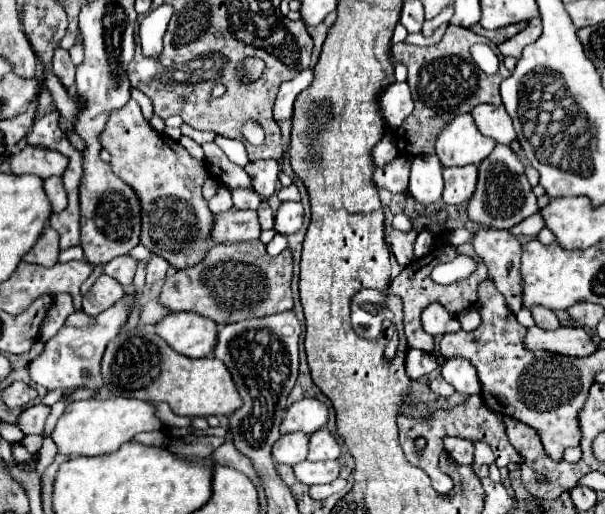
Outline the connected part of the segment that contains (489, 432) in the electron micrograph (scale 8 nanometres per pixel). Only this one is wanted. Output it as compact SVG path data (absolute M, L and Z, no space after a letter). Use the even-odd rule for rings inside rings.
M472 395L468 397L462 405L456 405L454 409L448 409L448 411L438 411L432 421L426 421L420 425L420 429L424 431L418 431L418 425L410 427L410 425L400 425L400 445L408 457L408 461L416 467L422 467L428 477L432 479L432 487L438 491L438 493L448 493L450 491L450 477L444 475L440 469L438 469L438 455L442 453L442 437L446 435L456 435L456 437L462 437L462 439L470 439L470 441L486 441L494 455L496 455L496 463L498 467L506 467L508 463L522 463L522 455L512 447L512 443L508 441L508 435L504 433L504 423L502 423L502 417L492 413L490 409L486 409L484 401L480 395ZM424 435L424 439L428 439L428 445L424 447L422 453L416 453L416 447L414 447L414 439Z

